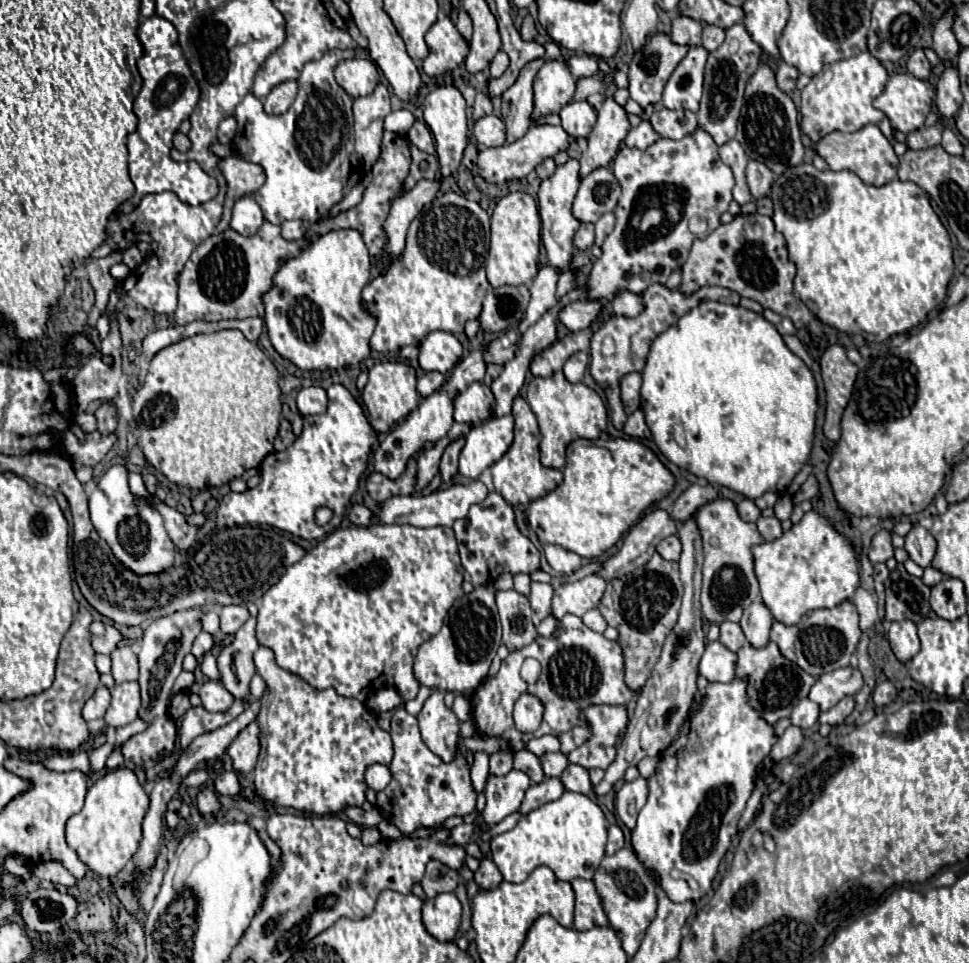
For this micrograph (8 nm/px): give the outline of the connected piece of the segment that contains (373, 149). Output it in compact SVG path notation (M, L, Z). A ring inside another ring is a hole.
M376 90L372 96L364 98L354 98L354 150L358 158L364 162L366 168L374 166L378 156L380 156L380 142L382 142L382 132L384 132L384 118L390 114L390 102L376 102Z

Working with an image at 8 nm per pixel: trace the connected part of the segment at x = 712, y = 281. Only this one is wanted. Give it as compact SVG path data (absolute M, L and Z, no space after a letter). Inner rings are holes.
M738 214L730 224L718 226L712 234L692 244L690 256L682 266L680 292L688 296L688 292L696 292L696 288L702 286L722 286L790 318L796 328L804 328L812 320L812 314L806 304L792 294L794 274L796 266L788 260L786 240L776 232L772 218L762 214Z

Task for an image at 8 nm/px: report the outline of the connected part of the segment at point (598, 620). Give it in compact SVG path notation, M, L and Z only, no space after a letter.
M588 610L584 616L582 616L582 622L588 626L588 628L592 628L594 632L604 632L604 628L606 628L606 622L604 622L604 618L600 616L600 612L598 610Z

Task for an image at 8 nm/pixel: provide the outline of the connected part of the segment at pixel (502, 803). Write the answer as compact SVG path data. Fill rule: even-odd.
M512 770L506 776L488 776L484 790L486 806L482 810L482 822L486 826L492 826L502 822L508 814L518 812L528 788L530 778L520 770Z

